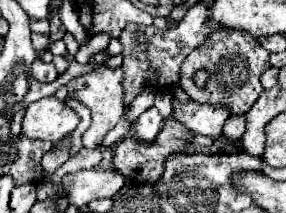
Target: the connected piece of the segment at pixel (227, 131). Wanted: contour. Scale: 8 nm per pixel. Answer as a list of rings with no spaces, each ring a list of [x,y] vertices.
[[[232,115],[224,125],[224,137],[230,141],[238,141],[244,133],[244,125],[246,125],[244,115]]]

